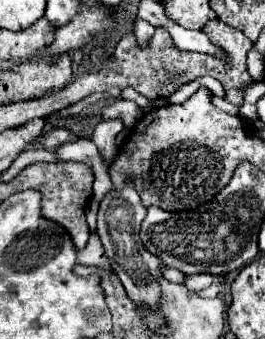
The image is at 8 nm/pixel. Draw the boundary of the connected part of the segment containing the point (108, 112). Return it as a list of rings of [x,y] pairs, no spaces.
[[[119,98],[117,102],[105,106],[105,108],[101,110],[101,116],[103,116],[103,118],[119,118],[119,120],[123,120],[125,128],[131,130],[131,128],[139,122],[139,118],[143,116],[143,112],[139,110],[139,106],[137,106],[133,100],[123,100],[123,98]]]

